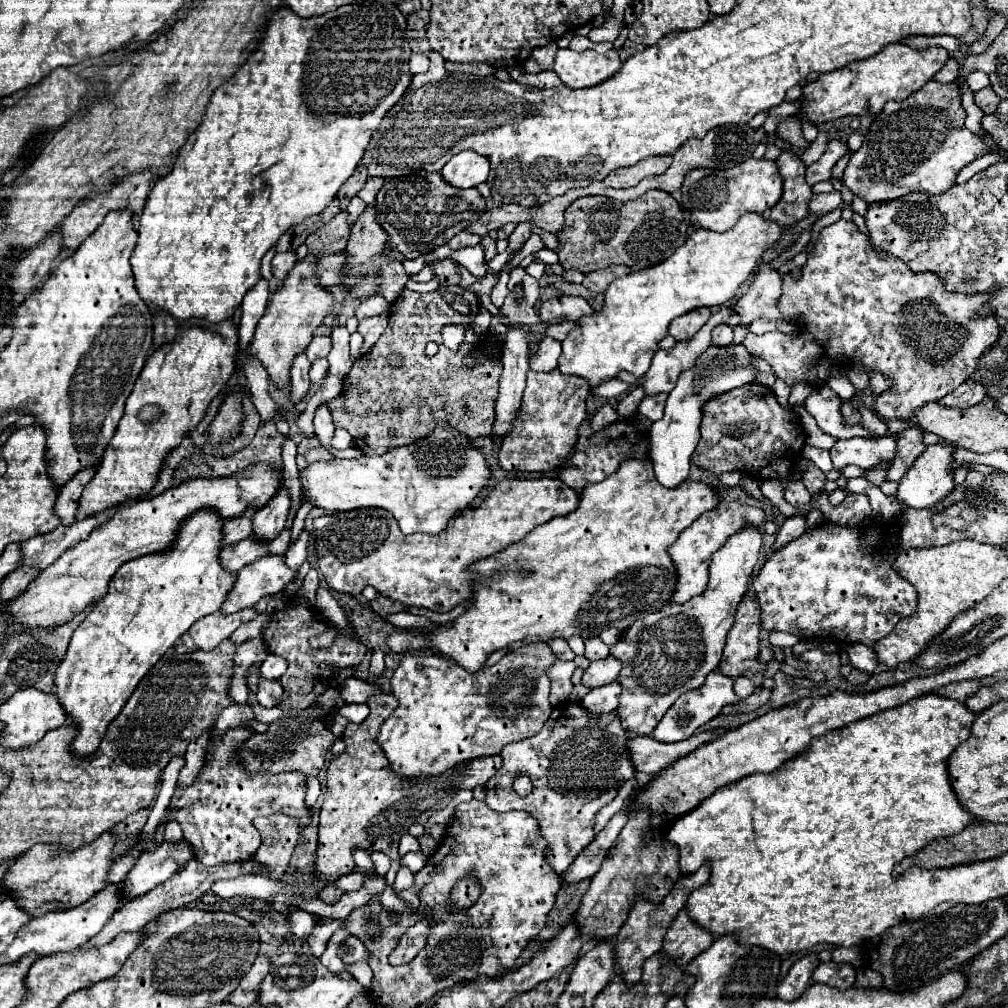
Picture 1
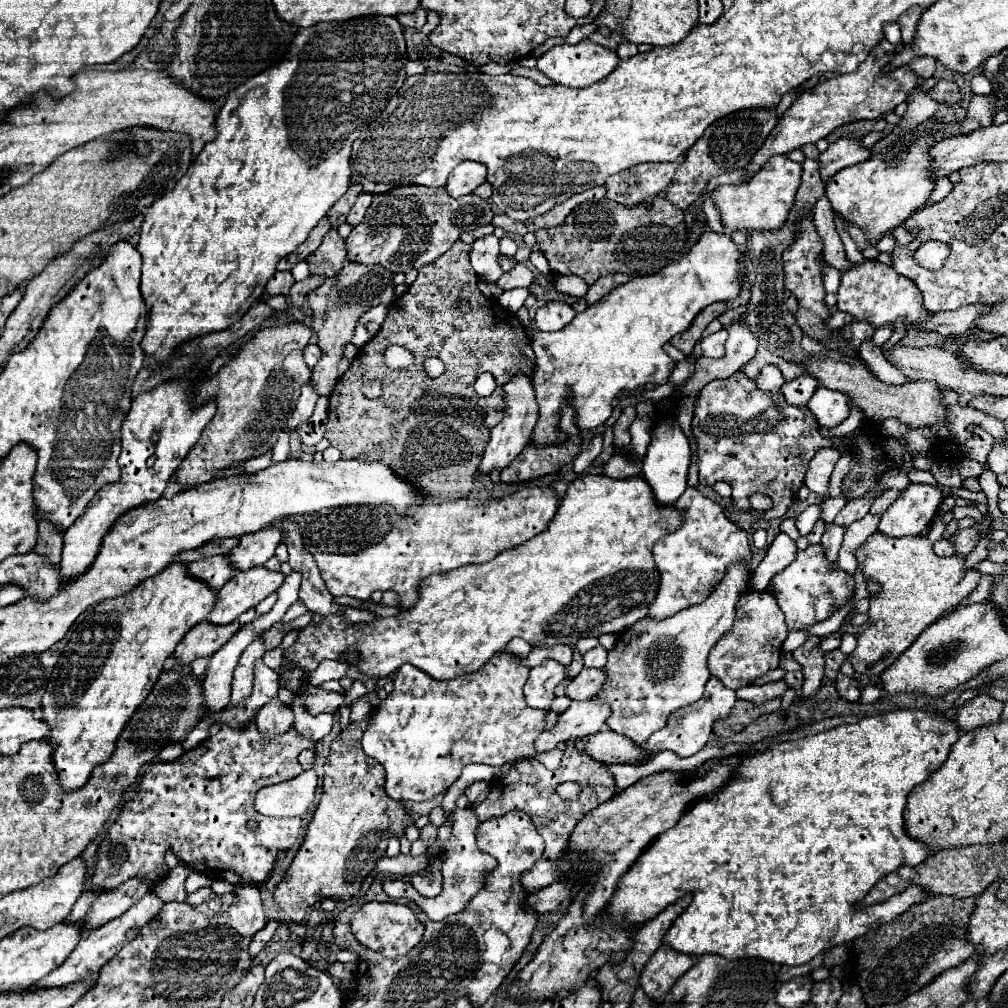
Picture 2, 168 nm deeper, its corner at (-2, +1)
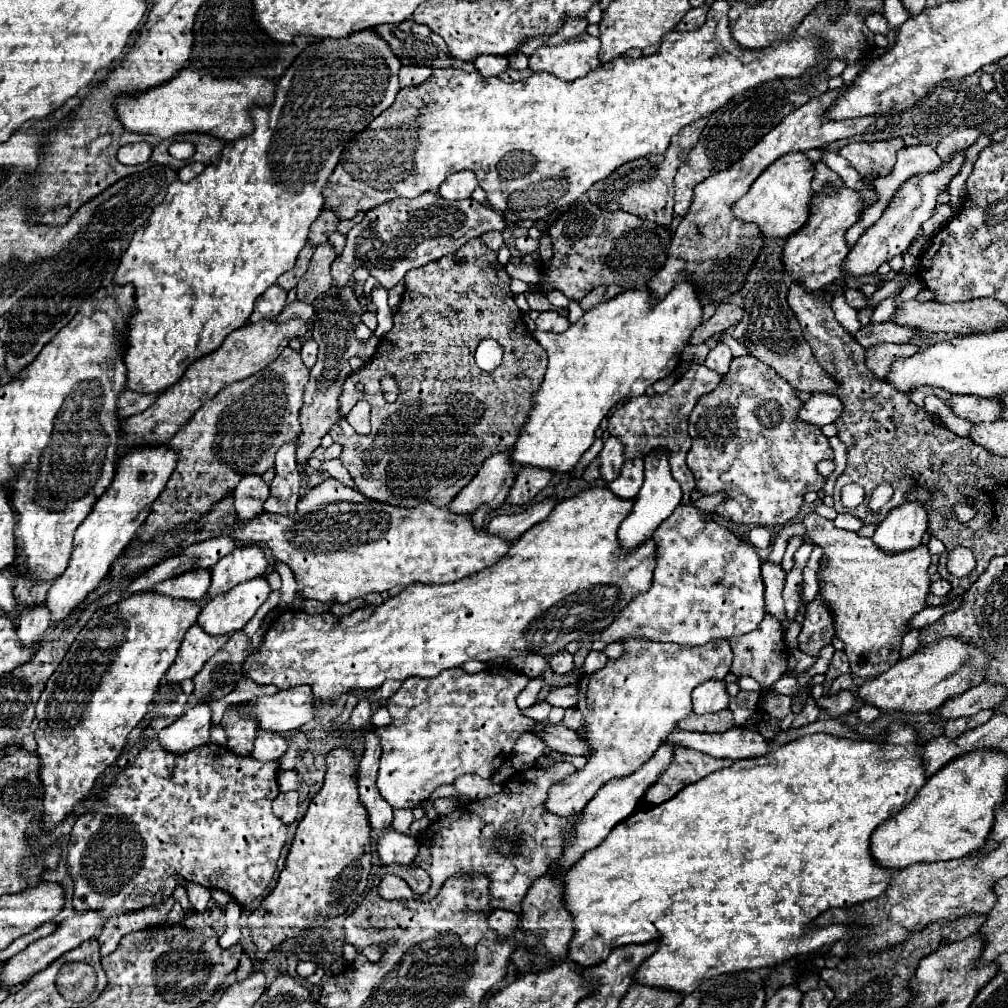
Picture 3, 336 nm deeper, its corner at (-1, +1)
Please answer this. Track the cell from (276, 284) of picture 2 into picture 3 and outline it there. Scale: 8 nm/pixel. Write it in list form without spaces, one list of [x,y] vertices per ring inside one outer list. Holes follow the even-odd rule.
[[[271,286],[263,296],[259,296],[259,300],[255,302],[255,310],[251,314],[251,322],[259,322],[263,318],[275,318],[277,314],[281,314],[281,310],[285,308],[285,298],[287,294],[279,288],[279,286]]]

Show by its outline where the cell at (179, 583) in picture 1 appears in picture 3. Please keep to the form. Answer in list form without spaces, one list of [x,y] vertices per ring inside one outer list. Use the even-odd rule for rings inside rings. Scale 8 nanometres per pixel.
[[[141,592],[141,594],[133,594],[125,600],[121,600],[119,604],[113,604],[109,608],[103,608],[103,610],[97,610],[93,614],[93,618],[85,624],[85,628],[77,634],[73,646],[69,648],[67,656],[63,658],[63,662],[59,664],[59,668],[53,672],[53,676],[49,678],[39,702],[37,702],[37,730],[35,730],[35,740],[37,740],[37,756],[39,756],[39,778],[43,782],[43,816],[41,816],[41,822],[43,822],[43,828],[51,830],[55,828],[59,822],[63,822],[69,814],[75,812],[75,806],[87,798],[87,794],[93,790],[97,778],[105,772],[105,768],[109,768],[117,758],[119,754],[123,752],[125,744],[127,744],[127,736],[129,732],[143,720],[143,716],[147,714],[149,710],[149,704],[153,702],[153,694],[163,678],[163,674],[169,670],[169,666],[173,664],[175,656],[177,656],[177,650],[181,646],[181,640],[185,636],[185,632],[195,624],[197,616],[201,612],[201,606],[193,600],[175,600],[175,598],[169,598],[169,596],[151,596],[151,592]]]

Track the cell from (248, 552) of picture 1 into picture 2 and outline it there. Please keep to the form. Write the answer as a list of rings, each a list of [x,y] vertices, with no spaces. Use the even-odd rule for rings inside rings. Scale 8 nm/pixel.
[[[208,556],[196,562],[188,564],[188,572],[200,580],[204,580],[206,584],[210,584],[214,590],[220,590],[224,582],[228,582],[234,576],[234,566],[230,562],[228,556]]]

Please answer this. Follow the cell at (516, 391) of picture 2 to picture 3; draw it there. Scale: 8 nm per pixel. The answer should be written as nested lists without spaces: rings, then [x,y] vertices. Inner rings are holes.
[[[511,450],[495,454],[485,460],[477,476],[449,502],[447,510],[461,516],[473,516],[481,506],[497,510],[509,496],[515,472],[511,464]]]

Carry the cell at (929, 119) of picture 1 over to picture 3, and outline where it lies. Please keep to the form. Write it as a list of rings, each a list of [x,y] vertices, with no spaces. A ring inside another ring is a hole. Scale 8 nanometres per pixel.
[[[841,188],[839,192],[829,192],[829,196],[821,194],[821,198],[817,194],[811,204],[809,222],[803,226],[803,230],[787,238],[781,262],[789,272],[791,280],[799,284],[805,292],[817,292],[823,286],[831,284],[835,278],[843,276],[841,264],[849,252],[845,244],[845,232],[849,226],[857,222],[859,208],[861,208],[859,194],[851,192],[849,188]]]

